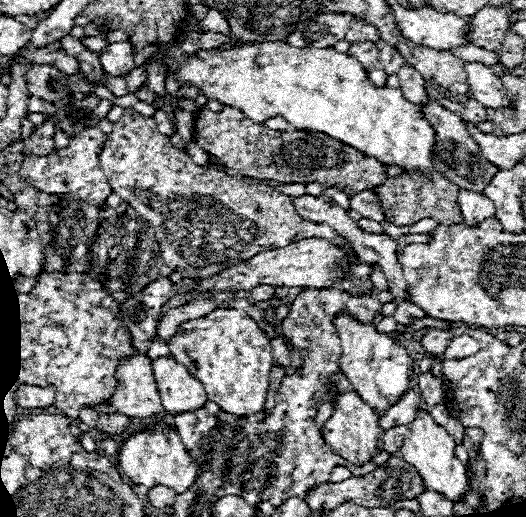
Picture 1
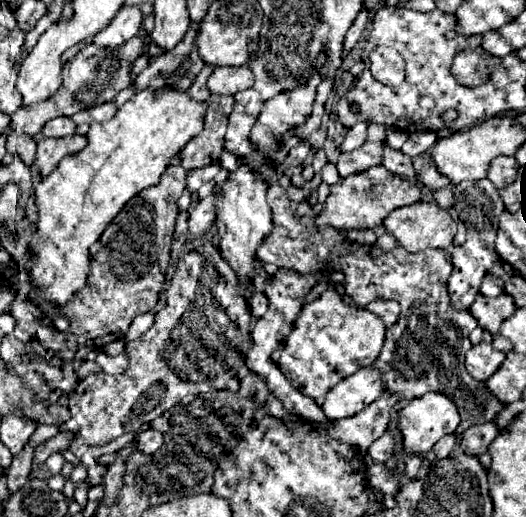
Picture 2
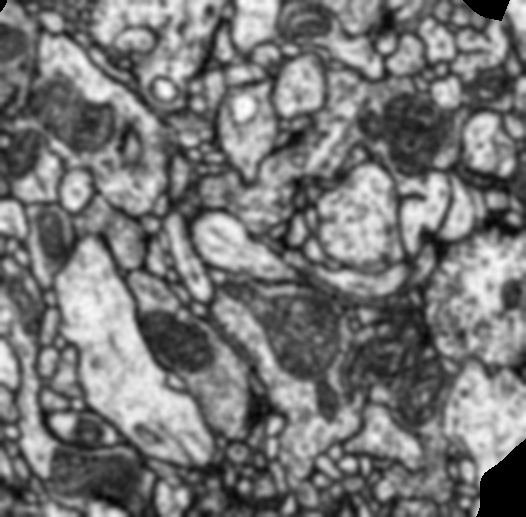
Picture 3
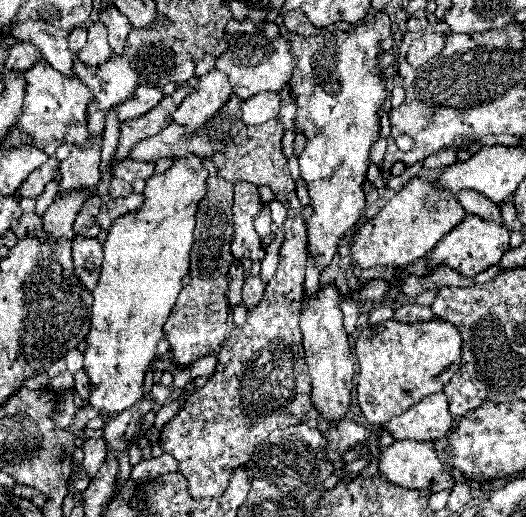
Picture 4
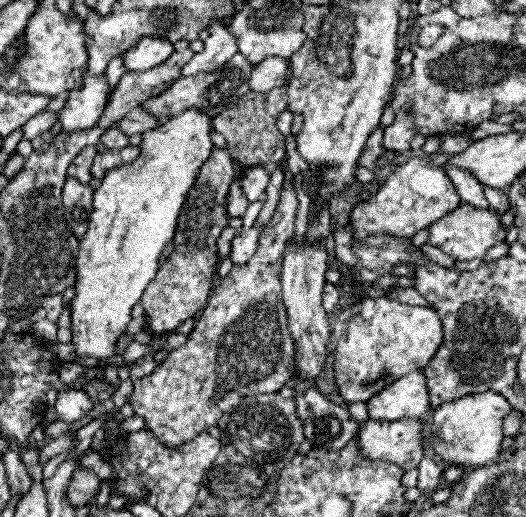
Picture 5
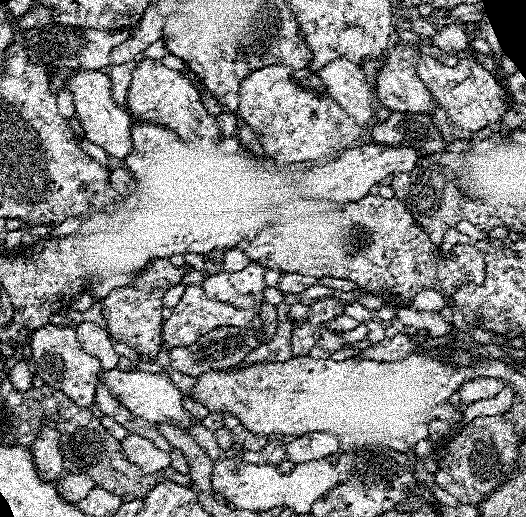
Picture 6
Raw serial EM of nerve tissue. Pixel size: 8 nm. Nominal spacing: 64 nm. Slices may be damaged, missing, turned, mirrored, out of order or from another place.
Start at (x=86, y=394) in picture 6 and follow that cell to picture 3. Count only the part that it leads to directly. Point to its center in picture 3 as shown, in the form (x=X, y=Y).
(x=34, y=172)

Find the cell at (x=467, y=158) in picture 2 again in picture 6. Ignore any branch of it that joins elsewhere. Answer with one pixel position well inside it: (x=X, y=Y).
(x=104, y=121)

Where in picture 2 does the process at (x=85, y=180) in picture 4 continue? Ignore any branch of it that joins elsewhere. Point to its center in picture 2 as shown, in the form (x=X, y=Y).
(x=40, y=77)

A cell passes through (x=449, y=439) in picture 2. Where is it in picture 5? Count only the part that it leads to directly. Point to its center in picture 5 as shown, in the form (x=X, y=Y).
(x=511, y=425)

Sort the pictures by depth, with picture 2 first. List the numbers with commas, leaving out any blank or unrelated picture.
2, 3, 1, 5, 4, 6

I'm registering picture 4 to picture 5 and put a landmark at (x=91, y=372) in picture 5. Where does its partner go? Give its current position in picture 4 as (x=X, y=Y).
(x=116, y=419)

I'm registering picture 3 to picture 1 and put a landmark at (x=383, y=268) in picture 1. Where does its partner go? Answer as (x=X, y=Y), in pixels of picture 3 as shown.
(x=182, y=201)

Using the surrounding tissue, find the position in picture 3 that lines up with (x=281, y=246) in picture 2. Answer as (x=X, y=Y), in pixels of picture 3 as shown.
(x=252, y=216)

